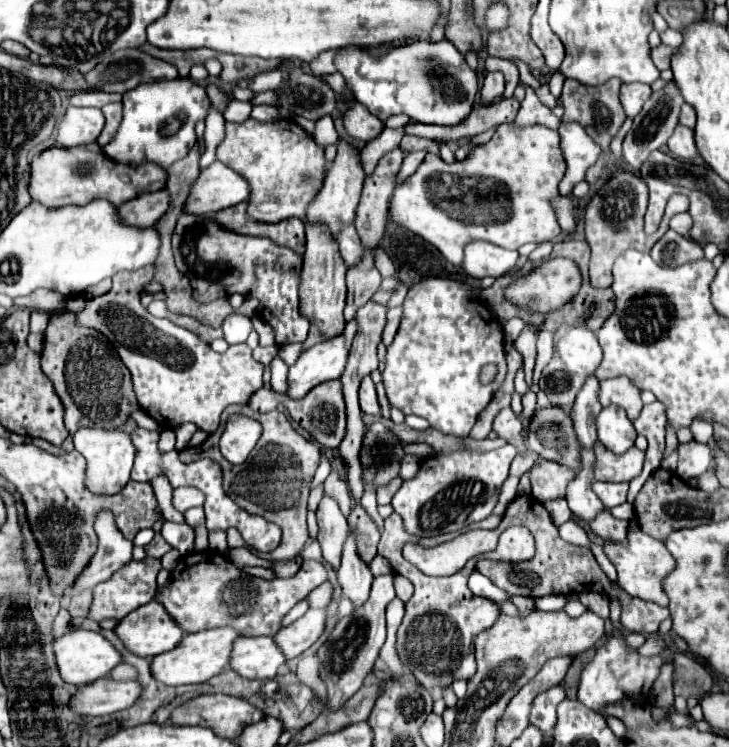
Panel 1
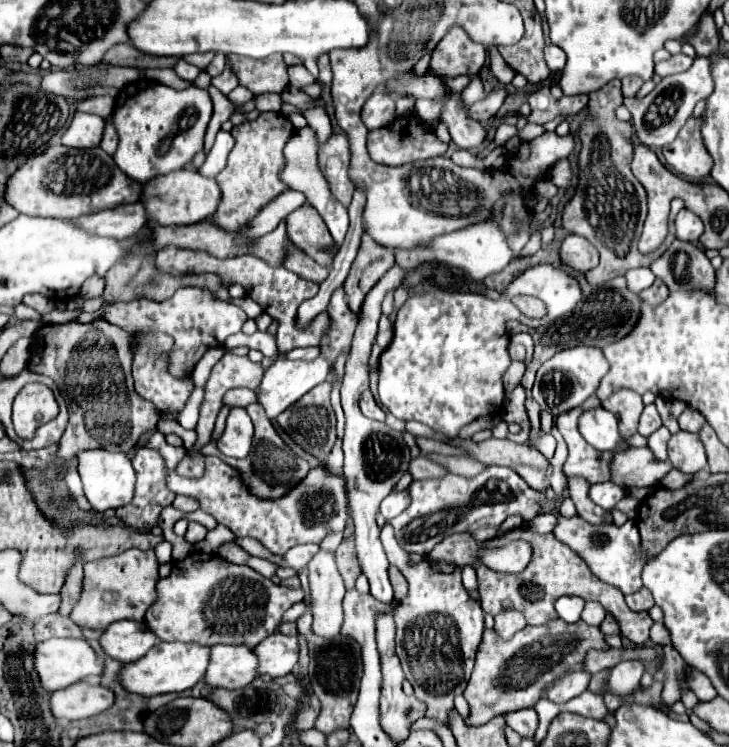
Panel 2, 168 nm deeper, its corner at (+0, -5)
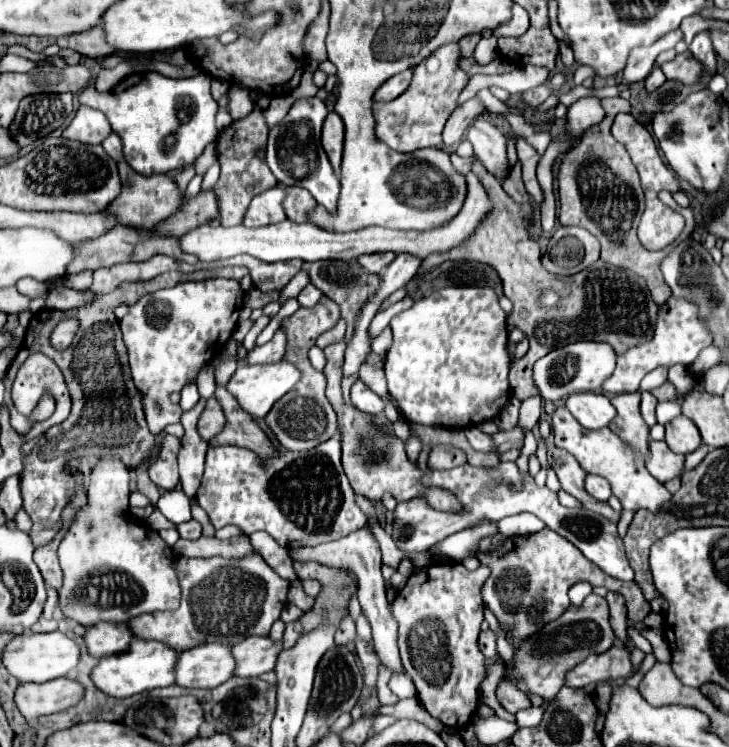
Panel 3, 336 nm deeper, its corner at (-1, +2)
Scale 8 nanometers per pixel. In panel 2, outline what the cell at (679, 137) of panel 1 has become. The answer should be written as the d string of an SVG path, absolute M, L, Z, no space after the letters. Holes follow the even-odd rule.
M690 117L680 129L674 143L662 147L662 155L674 173L690 183L700 183L710 175L712 159L704 147L700 129L704 117Z

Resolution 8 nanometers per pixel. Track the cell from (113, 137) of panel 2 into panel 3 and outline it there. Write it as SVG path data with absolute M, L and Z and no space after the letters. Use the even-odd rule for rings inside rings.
M111 132L105 140L103 140L103 148L105 152L117 160L119 164L119 176L123 180L123 192L121 196L115 198L115 204L109 204L109 212L113 212L119 220L119 224L131 224L131 226L137 226L137 228L155 228L155 224L167 220L169 216L173 216L175 212L179 212L183 208L183 202L185 202L185 192L175 184L173 176L169 174L153 174L153 176L143 176L143 174L137 174L133 168L129 168L129 164L123 160L123 154L119 150L119 142L121 138Z

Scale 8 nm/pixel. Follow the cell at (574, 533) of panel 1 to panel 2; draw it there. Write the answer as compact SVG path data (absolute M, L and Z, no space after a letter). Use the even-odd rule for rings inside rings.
M540 515L540 517L534 517L532 521L524 523L524 527L534 531L534 533L548 533L548 531L552 533L554 525L556 525L556 517L554 515Z

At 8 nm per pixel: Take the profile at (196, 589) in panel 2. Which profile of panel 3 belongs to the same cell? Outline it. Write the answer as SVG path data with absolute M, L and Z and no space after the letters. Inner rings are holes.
M247 554L241 558L177 558L173 564L179 584L181 584L181 604L177 610L167 610L167 612L153 612L153 614L143 614L131 620L131 630L139 638L153 638L161 640L165 644L171 644L171 648L187 650L199 644L207 642L219 642L219 644L237 644L239 640L245 640L247 636L267 636L271 630L271 624L279 618L279 612L287 604L287 590L289 582L277 576L259 554Z

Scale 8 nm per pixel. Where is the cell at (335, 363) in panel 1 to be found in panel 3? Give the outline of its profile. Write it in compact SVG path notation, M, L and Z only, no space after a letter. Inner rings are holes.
M279 360L279 362L273 362L273 364L257 364L257 366L245 364L245 366L239 366L235 370L233 378L227 384L227 390L239 400L243 410L247 410L255 418L263 418L263 416L269 414L269 410L273 408L273 404L279 398L283 398L289 390L295 388L295 384L299 380L301 380L299 368L291 362L287 362L287 360Z

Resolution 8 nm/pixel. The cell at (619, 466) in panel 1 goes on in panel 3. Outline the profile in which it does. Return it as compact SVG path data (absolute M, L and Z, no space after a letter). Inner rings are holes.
M649 442L649 458L647 458L647 470L651 476L655 476L659 482L667 482L681 474L683 458L667 448L665 442Z

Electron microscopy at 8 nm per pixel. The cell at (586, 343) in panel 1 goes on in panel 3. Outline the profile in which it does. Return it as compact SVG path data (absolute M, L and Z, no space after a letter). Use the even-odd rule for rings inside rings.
M591 340L573 342L573 344L567 344L563 348L557 348L557 350L549 352L539 362L535 362L535 366L533 366L533 380L535 380L535 386L539 388L541 398L545 402L559 404L559 402L567 400L569 394L601 390L603 380L615 368L615 358L617 358L615 350L609 344L591 342Z

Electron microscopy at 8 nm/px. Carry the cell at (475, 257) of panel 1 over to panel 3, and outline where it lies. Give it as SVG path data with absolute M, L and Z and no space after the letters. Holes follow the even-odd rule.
M475 172L467 174L467 200L461 208L461 212L445 226L425 230L425 232L403 232L403 230L389 230L389 228L363 228L357 232L331 232L325 230L317 224L297 224L291 220L271 224L271 226L261 226L261 228L243 228L243 226L233 226L233 228L223 228L223 226L201 226L185 236L181 236L181 248L183 252L197 254L201 262L217 262L225 260L237 254L249 254L253 258L265 260L265 262L281 262L281 260L305 260L305 262L315 262L315 260L353 260L359 254L373 254L373 252L395 252L395 254L411 254L417 256L419 260L425 260L433 252L449 252L451 248L457 248L463 244L491 214L495 208L495 202L489 198L487 188L483 186L481 178Z

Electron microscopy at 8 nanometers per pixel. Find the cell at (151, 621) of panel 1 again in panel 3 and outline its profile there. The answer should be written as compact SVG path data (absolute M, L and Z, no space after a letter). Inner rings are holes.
M99 622L91 626L85 634L89 654L97 658L105 654L121 654L131 646L133 640L135 634L131 632L129 624L123 622Z

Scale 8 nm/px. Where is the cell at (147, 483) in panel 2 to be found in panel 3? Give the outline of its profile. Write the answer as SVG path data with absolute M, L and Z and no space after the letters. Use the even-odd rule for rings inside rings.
M167 434L161 440L159 454L151 460L151 466L149 466L149 478L153 478L153 482L165 492L175 490L179 484L177 460L175 460L177 452L179 452L179 438Z

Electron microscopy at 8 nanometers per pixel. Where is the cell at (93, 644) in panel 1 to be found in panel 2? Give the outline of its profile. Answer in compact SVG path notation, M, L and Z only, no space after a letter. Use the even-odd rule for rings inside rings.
M48 639L36 643L34 647L34 669L38 671L38 677L42 679L42 687L46 687L46 691L58 691L88 675L100 675L104 671L104 663L96 657L86 639Z

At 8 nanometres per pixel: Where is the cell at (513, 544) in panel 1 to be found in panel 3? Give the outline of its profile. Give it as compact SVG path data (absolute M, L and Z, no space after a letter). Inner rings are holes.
M429 564L413 572L407 584L397 592L391 612L399 622L399 652L405 666L405 672L411 672L411 680L417 686L417 696L421 704L429 710L431 716L439 718L449 728L463 728L471 720L471 714L477 710L479 700L479 668L483 668L485 656L479 650L477 638L483 622L483 600L481 586L487 580L487 568L469 572L463 564Z

